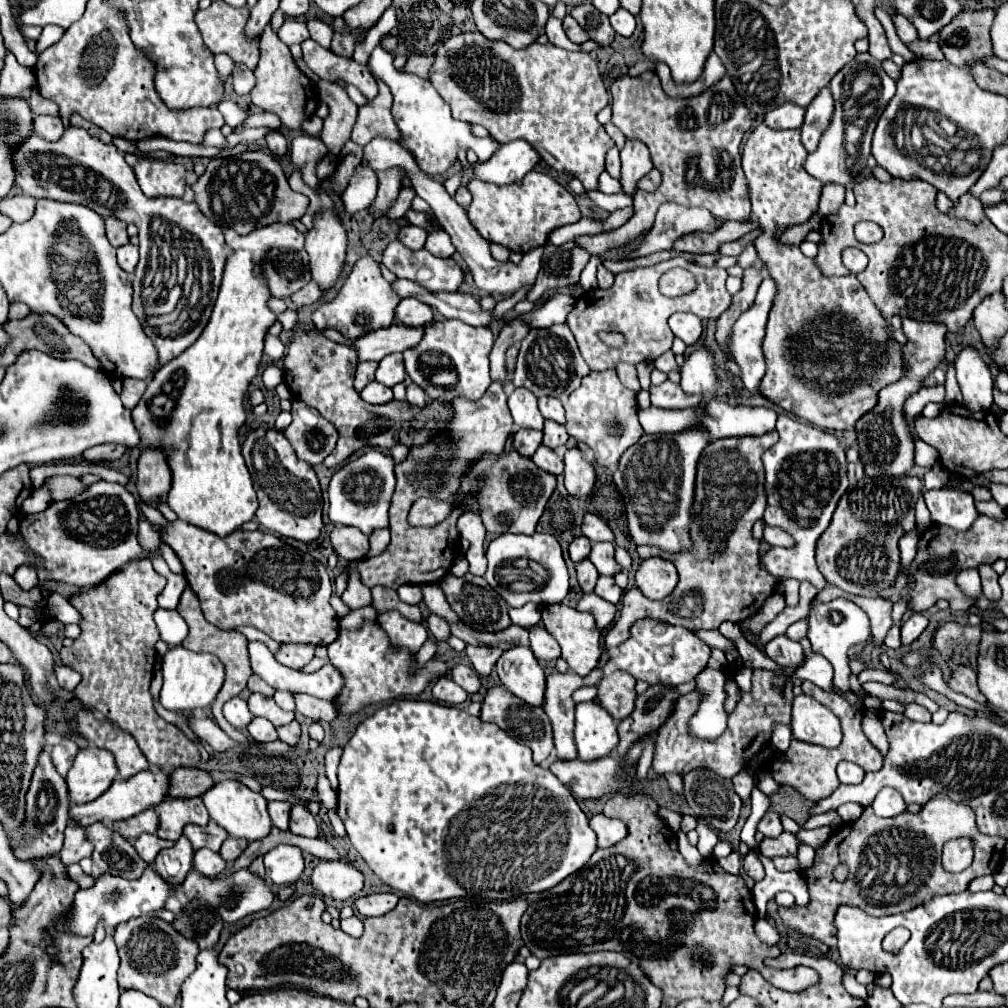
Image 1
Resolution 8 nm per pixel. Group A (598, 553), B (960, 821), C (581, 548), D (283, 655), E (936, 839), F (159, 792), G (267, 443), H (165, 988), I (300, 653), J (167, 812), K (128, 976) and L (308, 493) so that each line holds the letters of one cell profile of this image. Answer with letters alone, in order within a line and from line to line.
A
B E
C
D I
F
G L
H K
J

